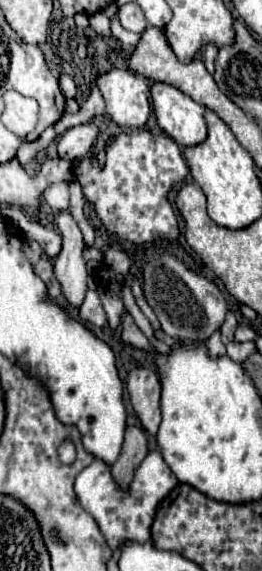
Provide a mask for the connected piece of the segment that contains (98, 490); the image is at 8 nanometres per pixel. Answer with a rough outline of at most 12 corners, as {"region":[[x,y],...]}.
{"region":[[154,450],[132,490],[120,494],[110,466],[76,476],[78,504],[110,548],[146,542],[160,498],[178,480]]}

